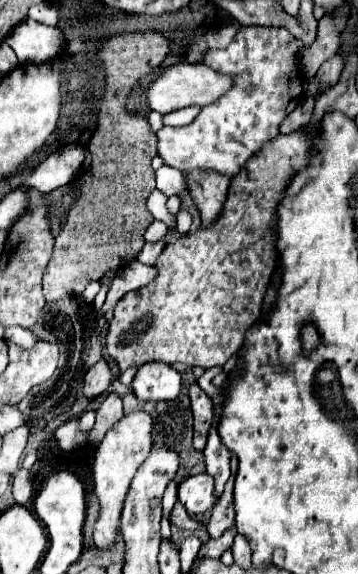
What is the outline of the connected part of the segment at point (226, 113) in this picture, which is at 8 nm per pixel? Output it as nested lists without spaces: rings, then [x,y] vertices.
[[[242,26],[234,42],[224,50],[208,50],[204,64],[216,72],[232,76],[232,88],[212,104],[204,106],[196,120],[184,128],[162,128],[158,136],[158,156],[166,166],[178,170],[210,168],[224,176],[236,176],[246,160],[278,134],[280,122],[302,100],[304,78],[298,52],[306,48],[290,36],[286,28]]]

